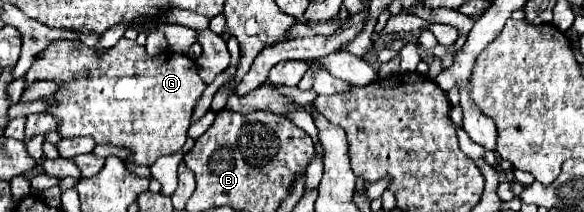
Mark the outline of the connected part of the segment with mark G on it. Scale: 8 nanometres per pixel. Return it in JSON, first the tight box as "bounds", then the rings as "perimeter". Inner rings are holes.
{"bounds":[24,40,206,166],"perimeter":[[[52,40],[24,78],[26,86],[38,80],[58,86],[46,112],[56,118],[56,132],[62,138],[90,136],[96,144],[126,148],[130,156],[124,162],[138,166],[152,166],[160,156],[182,150],[192,124],[192,110],[206,88],[190,56],[170,50],[148,56],[136,40],[124,40],[124,44],[104,52],[88,50],[76,40]]]}

